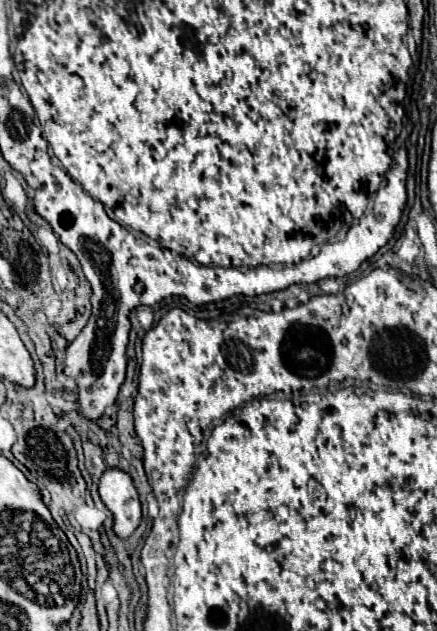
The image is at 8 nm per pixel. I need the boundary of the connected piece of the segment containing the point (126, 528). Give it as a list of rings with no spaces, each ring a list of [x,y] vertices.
[[[109,468],[99,482],[99,494],[105,506],[115,516],[115,532],[129,538],[141,522],[141,500],[135,490],[133,478],[121,468]]]

